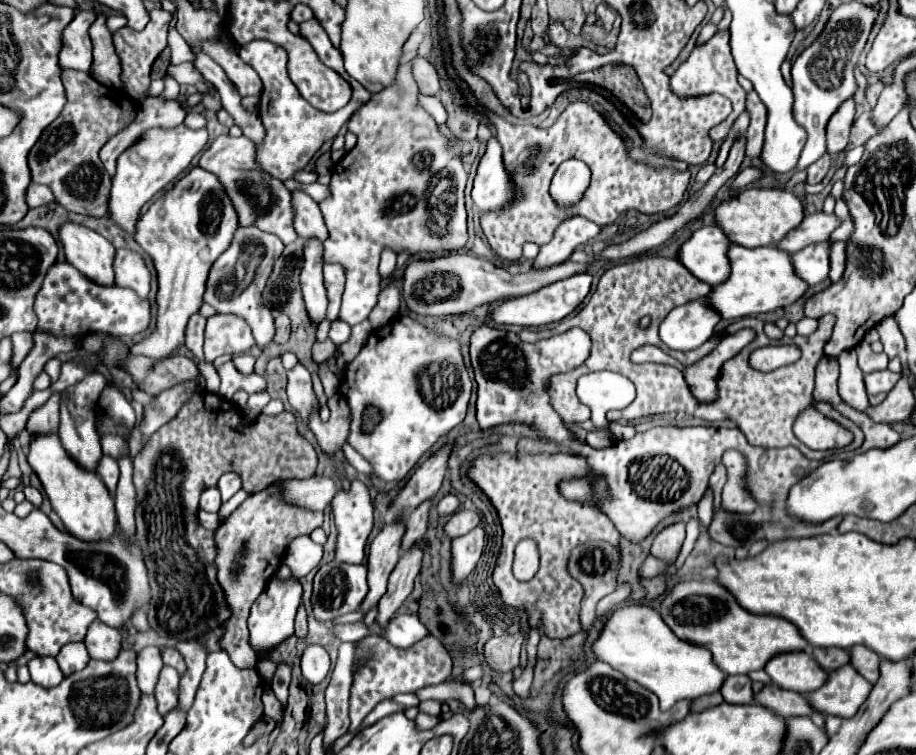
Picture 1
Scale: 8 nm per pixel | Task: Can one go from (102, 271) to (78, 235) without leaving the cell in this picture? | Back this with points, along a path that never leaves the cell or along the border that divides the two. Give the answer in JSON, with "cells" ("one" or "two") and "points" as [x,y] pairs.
{"cells":"one","points":[[85,242]]}

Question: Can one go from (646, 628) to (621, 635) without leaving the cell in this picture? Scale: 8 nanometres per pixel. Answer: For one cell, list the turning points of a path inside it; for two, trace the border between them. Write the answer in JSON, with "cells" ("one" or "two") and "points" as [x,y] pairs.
{"cells":"one","points":[[633,625]]}

